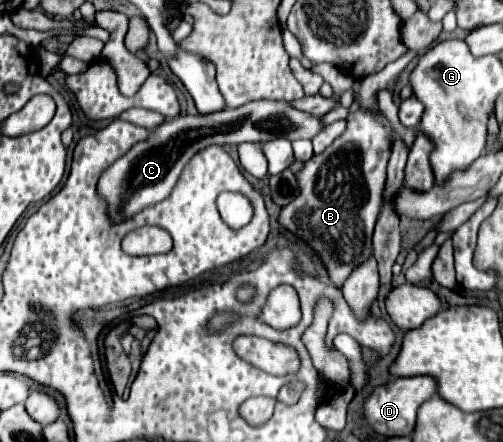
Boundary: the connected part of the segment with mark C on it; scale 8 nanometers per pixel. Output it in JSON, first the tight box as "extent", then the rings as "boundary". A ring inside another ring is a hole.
{"extent":[97,100,323,224],"boundary":[[[253,100],[241,108],[225,108],[213,114],[179,114],[165,120],[149,132],[149,136],[137,142],[121,160],[115,160],[99,178],[97,192],[105,200],[109,220],[113,224],[125,222],[149,206],[169,198],[177,180],[189,164],[189,160],[211,144],[243,144],[243,142],[269,142],[277,138],[299,140],[315,138],[323,130],[323,120],[309,112],[297,110],[287,100]]]}

